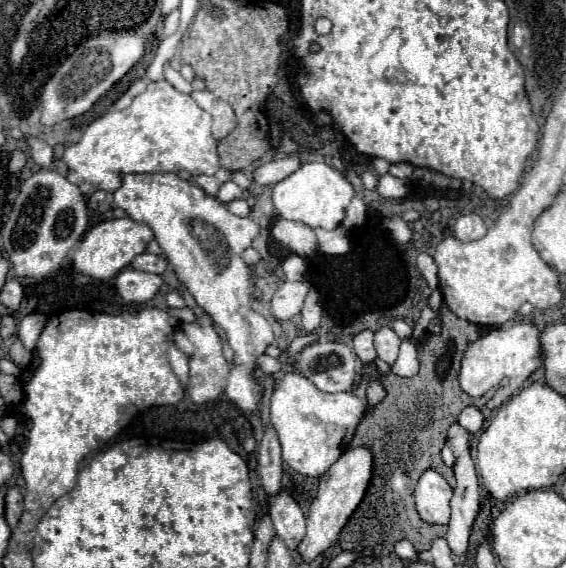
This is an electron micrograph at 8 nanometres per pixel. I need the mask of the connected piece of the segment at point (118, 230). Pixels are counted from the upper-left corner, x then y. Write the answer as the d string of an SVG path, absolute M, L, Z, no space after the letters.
M129 217L123 219L107 219L97 223L93 229L89 229L85 233L85 237L81 239L77 251L75 251L75 271L101 279L101 281L109 281L113 279L121 269L125 269L135 255L143 253L147 243L153 239L153 231L145 225L145 223L137 223Z

